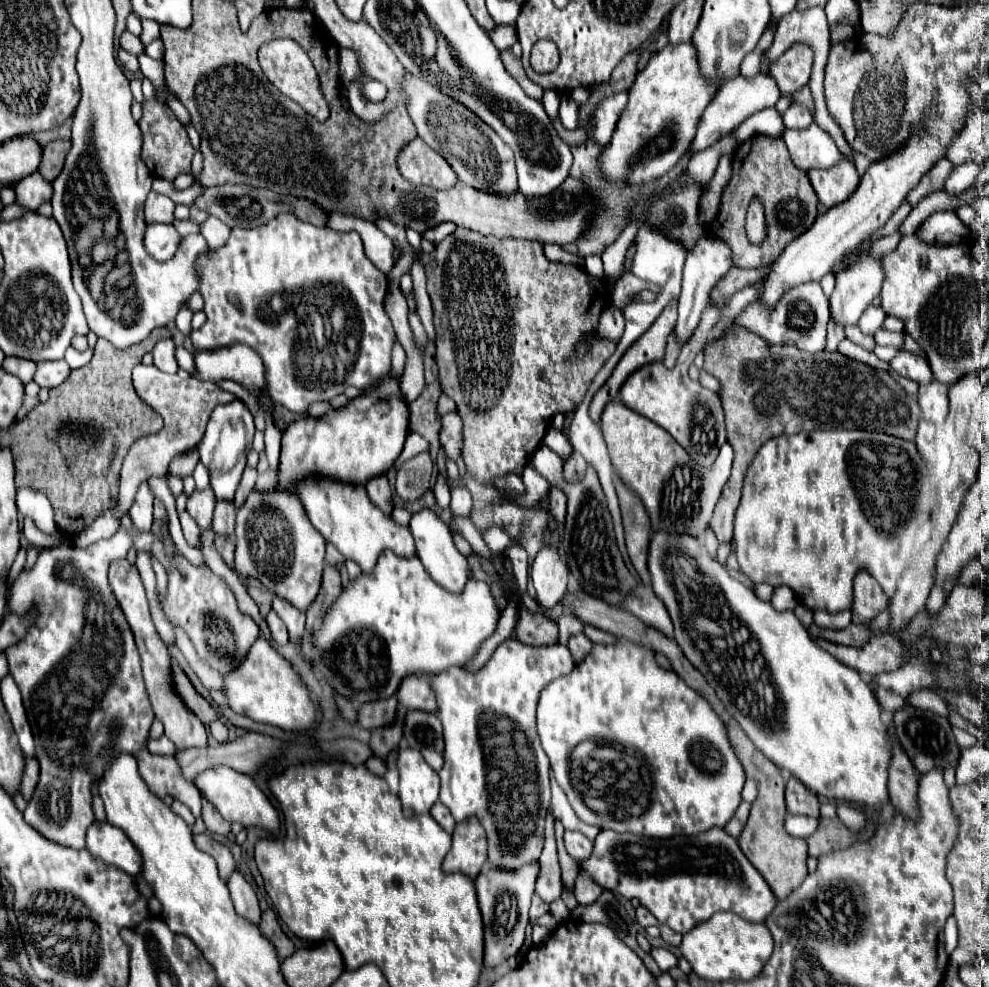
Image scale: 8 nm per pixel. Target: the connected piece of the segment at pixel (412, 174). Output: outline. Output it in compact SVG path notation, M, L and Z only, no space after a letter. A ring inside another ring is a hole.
M415 138L401 154L399 154L399 170L405 180L411 184L435 186L437 190L447 190L457 184L457 174L447 164L439 152L431 150L421 138ZM429 156L431 158L419 158Z

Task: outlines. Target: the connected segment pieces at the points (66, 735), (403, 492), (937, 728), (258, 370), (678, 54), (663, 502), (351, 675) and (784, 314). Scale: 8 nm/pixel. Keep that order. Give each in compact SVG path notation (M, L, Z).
M119 528L111 538L101 539L87 548L59 546L55 550L43 550L35 566L31 570L23 570L9 588L9 610L13 614L25 616L27 612L37 610L37 616L23 640L5 652L9 672L23 696L23 706L35 738L37 760L41 764L41 780L23 816L29 826L61 846L85 846L87 826L91 826L95 820L91 808L91 788L99 782L99 778L103 778L111 758L121 752L137 758L139 774L147 782L147 788L155 792L155 796L173 796L187 804L197 818L201 816L199 790L183 778L179 762L173 756L155 756L147 750L149 728L155 714L143 684L141 662L133 634L107 580L109 562L115 558L126 558L133 545L132 537Z
M421 452L401 464L397 470L397 482L395 490L403 502L415 502L429 490L429 478L431 478L431 454Z
M905 704L895 712L895 736L907 756L911 758L913 766L917 768L919 774L925 774L933 768L945 768L949 764L955 764L959 758L959 746L953 738L951 724L947 718L933 714L931 710L921 710L911 704Z
M231 344L215 350L196 351L193 378L201 382L233 380L247 388L247 392L259 398L267 392L265 366L259 354L245 344Z
M693 42L679 46L667 44L653 54L647 68L637 74L629 90L629 104L617 122L611 142L601 154L605 174L625 182L651 182L665 176L689 150L691 138L695 138L695 126L717 90L717 82L703 78L699 72Z
M613 400L605 406L601 414L601 430L617 476L641 498L653 530L663 530L667 534L699 536L709 526L721 488L731 472L733 448L729 442L721 446L713 468L701 468L671 438L671 434L667 434L661 426L647 420L645 416L629 410L619 400Z
M383 550L373 572L363 572L359 578L349 580L311 636L303 636L311 646L309 652L303 652L301 648L299 652L311 664L319 680L331 686L337 696L343 696L353 704L365 704L395 696L399 684L407 676L435 676L449 666L465 666L475 656L479 644L493 634L497 620L499 612L485 582L469 580L459 596L449 594L427 574L417 554L397 556L391 550Z
M803 282L803 284L787 290L787 294L783 294L783 298L771 310L763 308L763 304L759 304L759 302L747 306L735 318L735 324L755 332L757 336L765 338L771 344L793 344L799 350L817 354L817 352L825 350L825 342L827 342L825 328L827 328L829 320L831 320L829 300L823 294L819 282Z

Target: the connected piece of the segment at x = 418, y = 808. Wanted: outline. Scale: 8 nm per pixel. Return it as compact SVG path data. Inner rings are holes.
M401 748L399 758L397 758L397 769L399 773L399 787L394 794L399 796L403 808L413 814L427 814L431 806L437 802L439 796L439 774L423 760L421 752L415 748Z

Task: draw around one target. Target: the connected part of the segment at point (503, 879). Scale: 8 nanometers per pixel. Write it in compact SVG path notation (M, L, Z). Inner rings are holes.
M539 864L523 866L515 872L505 872L499 868L485 866L475 882L477 902L483 918L483 964L485 968L495 968L503 960L515 956L525 938L525 928L529 924L529 906L535 892L535 880L539 874Z

